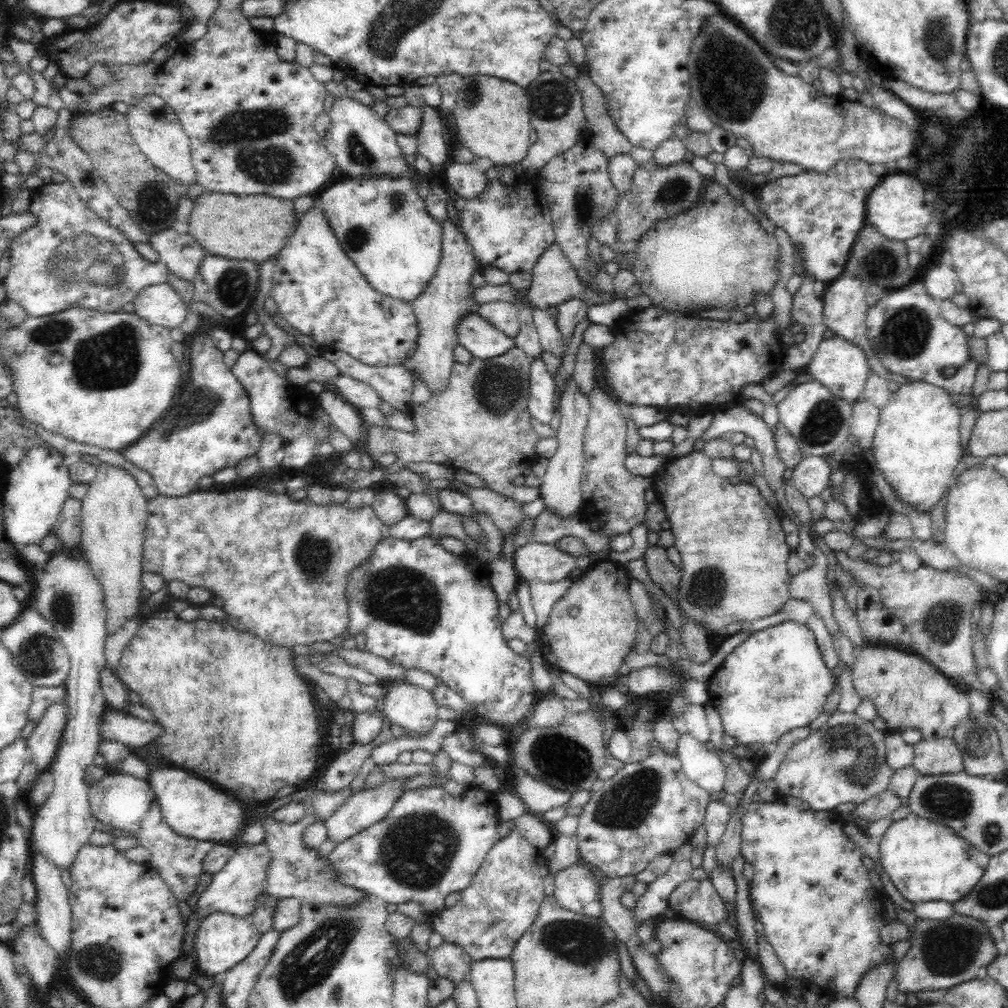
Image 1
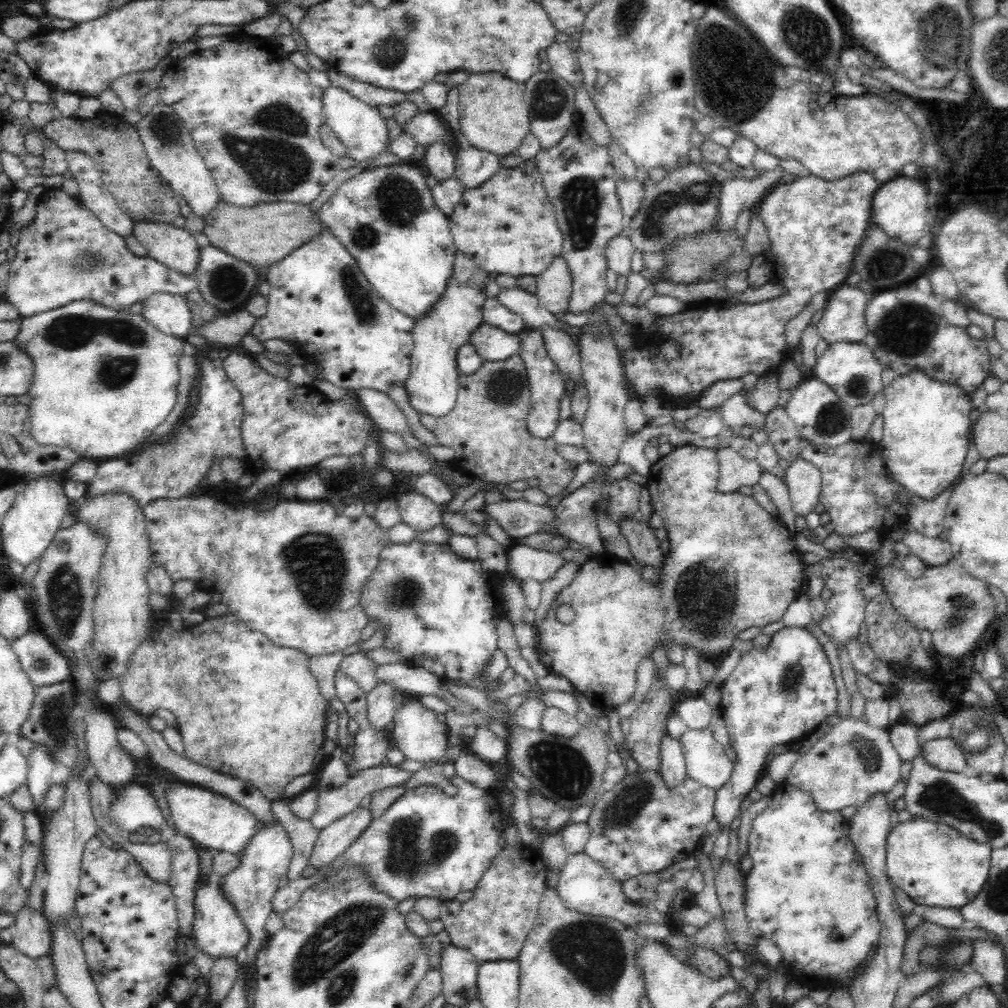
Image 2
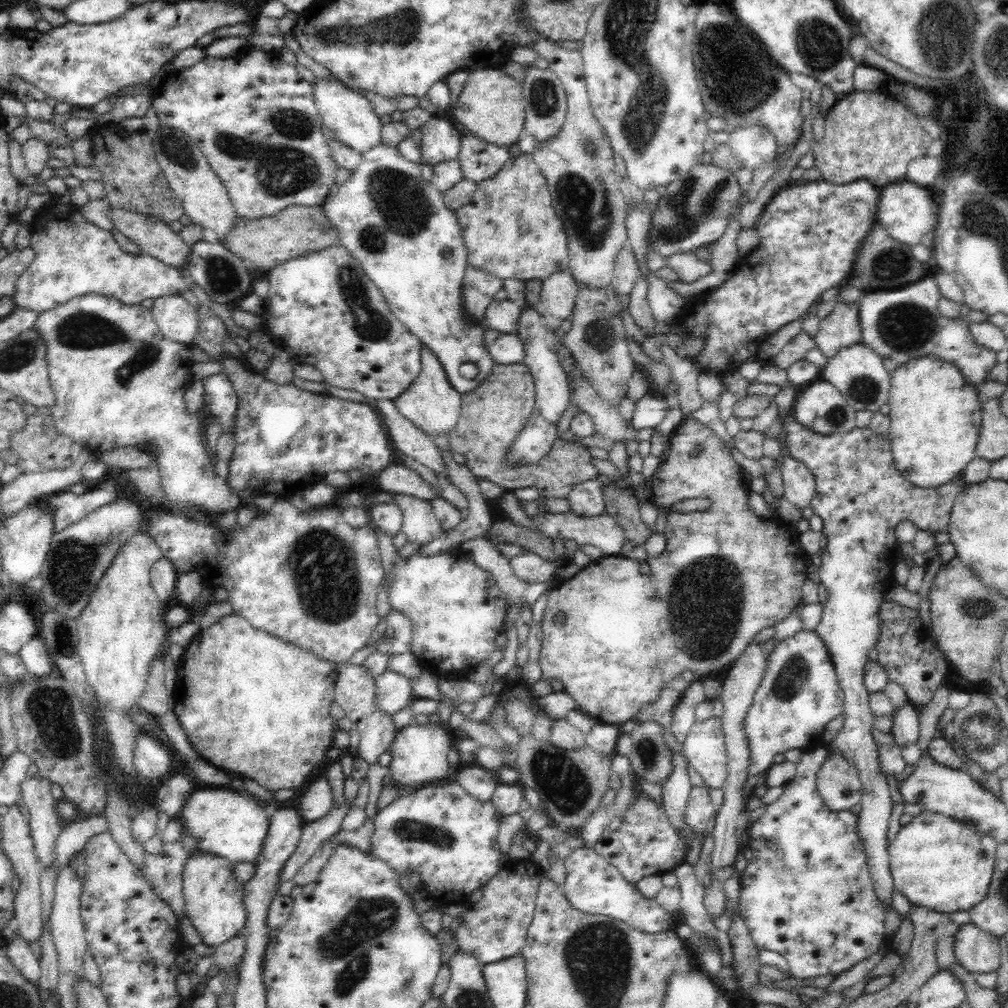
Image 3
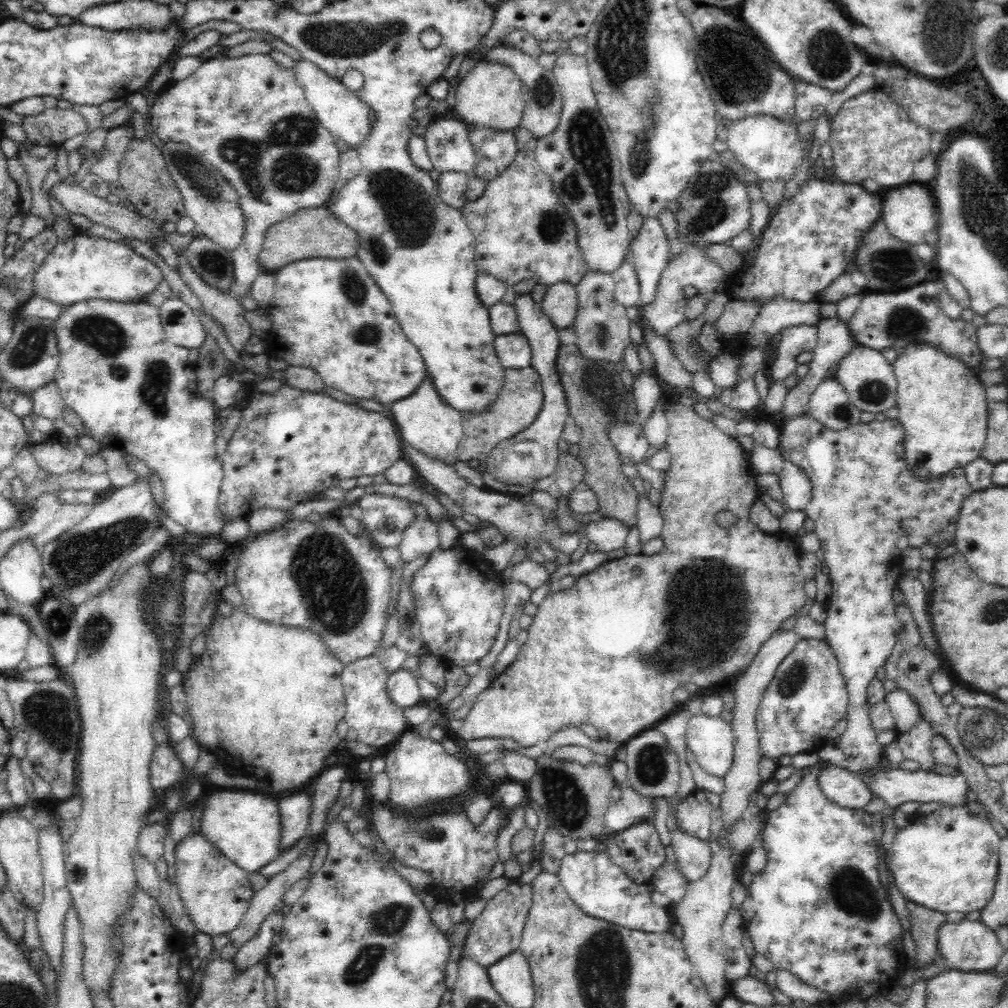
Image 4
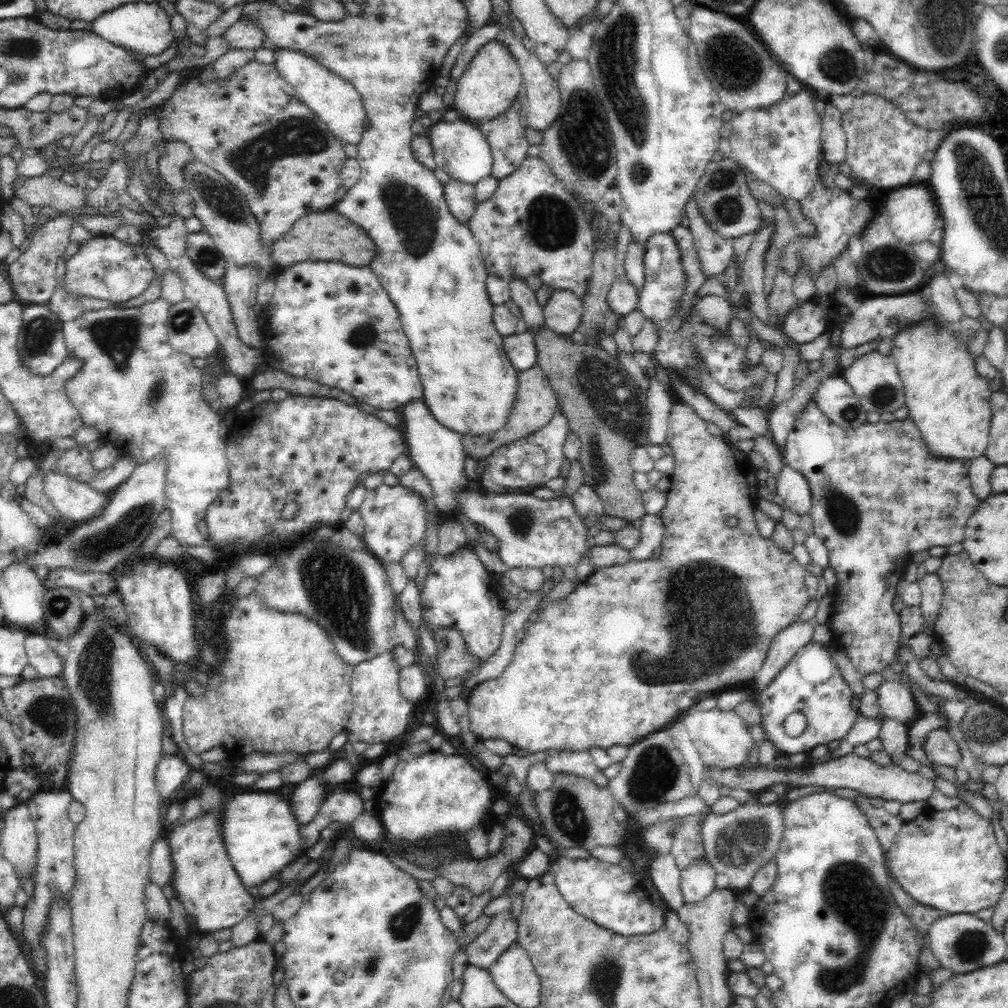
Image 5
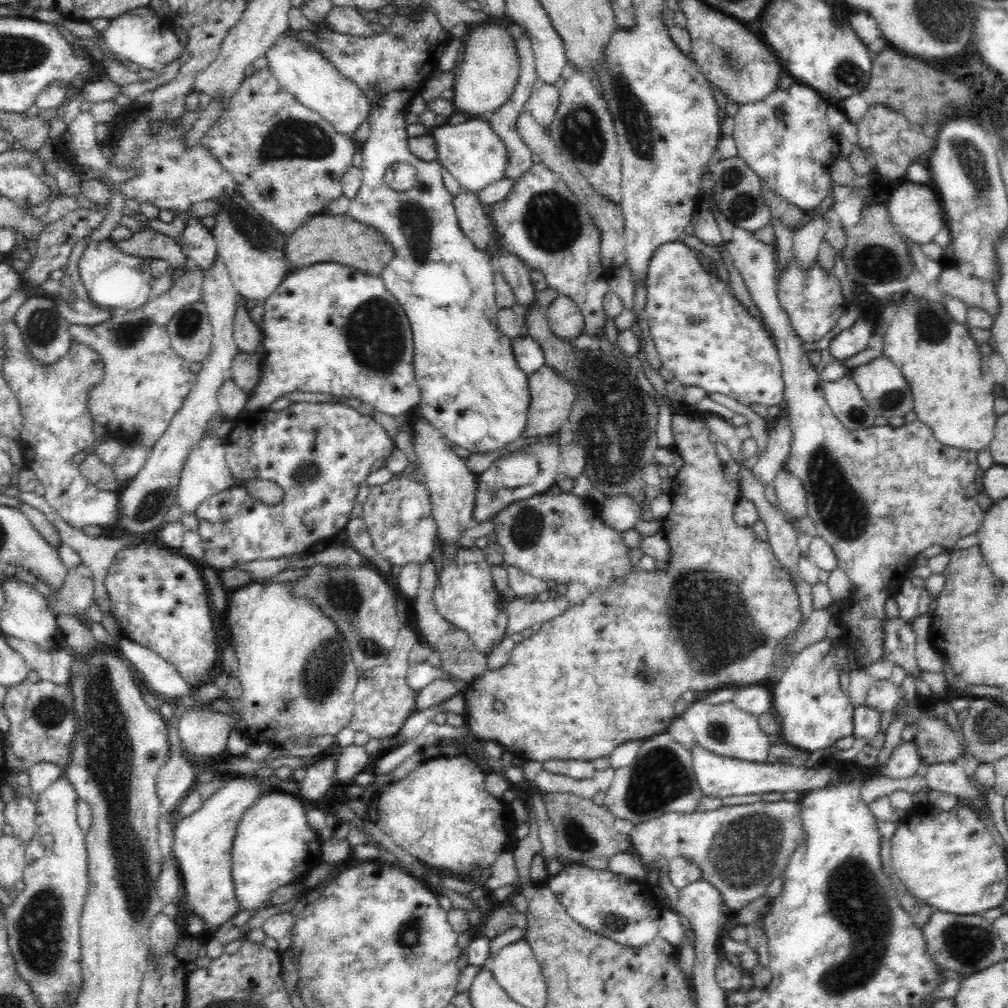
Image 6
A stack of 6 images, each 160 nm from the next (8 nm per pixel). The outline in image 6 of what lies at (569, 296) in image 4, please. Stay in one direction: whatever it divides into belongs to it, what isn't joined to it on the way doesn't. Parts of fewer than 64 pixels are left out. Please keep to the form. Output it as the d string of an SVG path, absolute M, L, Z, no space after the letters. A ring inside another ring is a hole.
M558 295L545 314L550 331L564 340L574 340L585 331L584 315L578 305L564 295Z

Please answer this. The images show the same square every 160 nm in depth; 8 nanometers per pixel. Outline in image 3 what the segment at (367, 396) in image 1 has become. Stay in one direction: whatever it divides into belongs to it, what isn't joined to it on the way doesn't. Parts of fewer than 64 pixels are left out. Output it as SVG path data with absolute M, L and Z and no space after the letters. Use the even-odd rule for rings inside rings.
M376 400L376 412L383 420L383 426L392 440L393 446L400 454L423 464L438 477L451 480L446 465L441 457L441 451L428 435L422 433L414 423L402 417L396 409L393 400Z

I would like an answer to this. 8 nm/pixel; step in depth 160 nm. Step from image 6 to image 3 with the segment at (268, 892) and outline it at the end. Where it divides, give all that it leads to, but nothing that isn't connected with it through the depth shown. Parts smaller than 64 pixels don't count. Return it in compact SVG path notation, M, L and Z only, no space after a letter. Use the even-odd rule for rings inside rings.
M198 785L185 800L177 818L182 821L197 840L197 848L222 856L231 863L254 863L261 855L269 831L270 808L262 808L257 800L250 799L246 792L229 787L208 787Z

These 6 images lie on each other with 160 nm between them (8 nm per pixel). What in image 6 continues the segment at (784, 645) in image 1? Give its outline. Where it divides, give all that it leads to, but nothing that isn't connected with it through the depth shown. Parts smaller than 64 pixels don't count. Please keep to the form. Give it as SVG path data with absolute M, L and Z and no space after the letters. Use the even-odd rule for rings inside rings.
M828 637L803 648L784 676L770 684L775 717L780 722L782 741L809 753L824 750L844 736L852 735L853 710L839 681L834 663L834 646Z

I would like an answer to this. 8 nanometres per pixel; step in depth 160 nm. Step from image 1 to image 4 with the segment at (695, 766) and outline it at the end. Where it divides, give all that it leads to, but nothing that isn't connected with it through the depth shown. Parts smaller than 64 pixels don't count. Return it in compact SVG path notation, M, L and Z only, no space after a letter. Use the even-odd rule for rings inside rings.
M720 715L692 716L685 735L688 750L709 776L723 777L730 770L734 756L733 728Z

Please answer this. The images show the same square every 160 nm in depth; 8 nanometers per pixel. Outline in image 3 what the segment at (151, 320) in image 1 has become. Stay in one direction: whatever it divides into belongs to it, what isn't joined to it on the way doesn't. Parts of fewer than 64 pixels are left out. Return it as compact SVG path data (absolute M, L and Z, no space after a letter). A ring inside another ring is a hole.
M181 295L155 298L149 309L166 339L187 346L193 343L199 326L197 311Z

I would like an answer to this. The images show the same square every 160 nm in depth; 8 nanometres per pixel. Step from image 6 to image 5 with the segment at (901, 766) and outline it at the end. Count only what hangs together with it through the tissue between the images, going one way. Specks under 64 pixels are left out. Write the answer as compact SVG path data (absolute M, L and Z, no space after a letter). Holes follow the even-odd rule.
M884 717L879 739L883 742L891 766L898 767L899 762L908 757L908 738L908 724Z

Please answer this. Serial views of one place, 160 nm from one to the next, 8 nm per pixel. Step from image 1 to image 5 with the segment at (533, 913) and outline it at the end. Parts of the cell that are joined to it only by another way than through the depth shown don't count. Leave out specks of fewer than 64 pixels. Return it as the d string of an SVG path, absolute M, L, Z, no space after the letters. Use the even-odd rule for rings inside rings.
M511 911L494 915L488 928L467 946L469 964L488 969L514 942L517 942L517 926Z

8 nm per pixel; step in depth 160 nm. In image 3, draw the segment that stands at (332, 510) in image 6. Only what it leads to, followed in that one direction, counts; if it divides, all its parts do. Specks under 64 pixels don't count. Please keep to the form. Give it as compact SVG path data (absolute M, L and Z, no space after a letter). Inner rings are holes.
M224 356L220 360L224 369L224 374L230 379L234 390L238 395L238 408L235 414L235 448L228 462L229 474L226 478L226 485L232 493L239 493L241 490L249 490L257 495L272 494L276 500L290 498L296 493L300 493L307 485L314 482L314 478L323 479L328 472L350 472L352 470L361 470L362 468L372 470L372 472L380 472L386 468L390 462L394 462L396 458L396 449L392 440L389 438L387 430L383 426L381 416L366 403L358 403L333 397L331 394L312 393L310 391L297 388L291 382L285 384L276 384L265 380L260 372L253 370L246 362L234 358L232 356Z

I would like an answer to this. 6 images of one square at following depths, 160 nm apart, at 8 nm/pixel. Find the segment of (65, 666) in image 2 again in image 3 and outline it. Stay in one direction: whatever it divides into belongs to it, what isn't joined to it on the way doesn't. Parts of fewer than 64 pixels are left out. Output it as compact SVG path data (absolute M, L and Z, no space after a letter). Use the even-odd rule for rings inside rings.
M34 636L20 649L19 658L24 662L28 670L28 676L32 678L59 676L58 669L53 665L50 654L44 640L40 636Z

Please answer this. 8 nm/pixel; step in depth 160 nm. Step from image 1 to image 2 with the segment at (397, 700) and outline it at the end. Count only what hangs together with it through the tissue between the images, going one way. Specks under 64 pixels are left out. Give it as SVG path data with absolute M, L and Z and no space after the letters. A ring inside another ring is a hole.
M418 696L407 698L408 701L399 705L394 713L394 729L390 732L392 746L398 748L404 755L404 760L414 760L423 764L432 764L432 762L443 762L447 759L448 738L450 736L447 726L439 723L436 719L436 713L426 709Z

